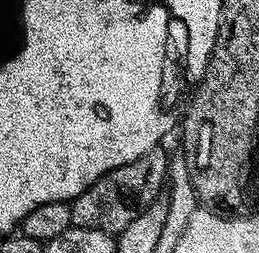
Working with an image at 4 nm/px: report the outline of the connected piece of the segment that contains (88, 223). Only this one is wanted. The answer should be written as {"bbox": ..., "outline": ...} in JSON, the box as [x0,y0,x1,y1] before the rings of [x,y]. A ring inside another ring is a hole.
{"bbox":[71,146,170,234],"outline":[[[160,146],[151,148],[149,152],[142,154],[142,158],[138,158],[126,166],[118,166],[114,170],[110,170],[102,178],[98,178],[98,182],[94,182],[94,186],[90,186],[71,201],[73,225],[78,228],[102,230],[113,234],[126,230],[126,226],[130,226],[130,222],[134,222],[134,218],[138,218],[138,214],[146,211],[154,201],[161,199],[162,193],[165,191],[170,156],[167,151],[164,153],[162,149],[163,147]]]}

